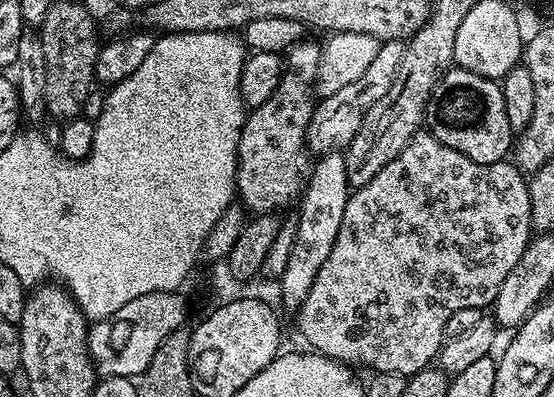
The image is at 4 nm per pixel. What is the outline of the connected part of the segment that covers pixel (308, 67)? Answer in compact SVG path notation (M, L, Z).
M303 38L287 48L284 53L282 77L268 102L253 109L247 115L240 142L237 144L237 172L235 174L235 189L240 201L248 210L256 214L270 214L279 211L290 202L295 203L305 191L309 176L313 172L313 159L306 147L306 131L316 105L316 85L318 82L318 67L322 57L322 44L313 44L309 38Z

